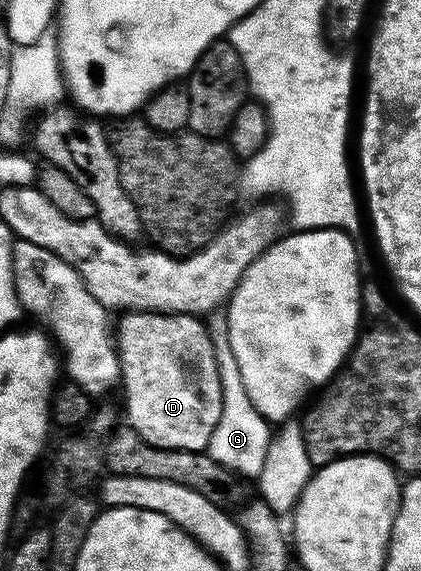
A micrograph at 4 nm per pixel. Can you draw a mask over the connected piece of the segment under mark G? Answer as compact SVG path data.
M220 313L209 314L206 326L218 365L218 381L222 385L222 417L218 417L214 433L210 433L206 453L215 463L237 476L257 477L262 473L267 447L273 439L273 432L268 431L269 420L258 413L258 409L254 409L254 401L250 401L250 393L246 393L246 381L242 381L242 369L238 369L238 357L234 357L234 349L230 345L227 318Z

